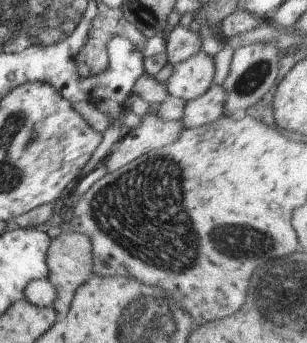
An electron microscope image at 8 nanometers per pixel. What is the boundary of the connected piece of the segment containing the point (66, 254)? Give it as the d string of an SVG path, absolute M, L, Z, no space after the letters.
M67 227L50 241L50 246L46 255L46 264L48 265L48 278L57 290L57 301L55 309L59 313L57 319L65 317L69 311L69 303L73 293L77 291L80 285L83 285L93 274L93 254L92 243L89 236L80 231L73 231Z

